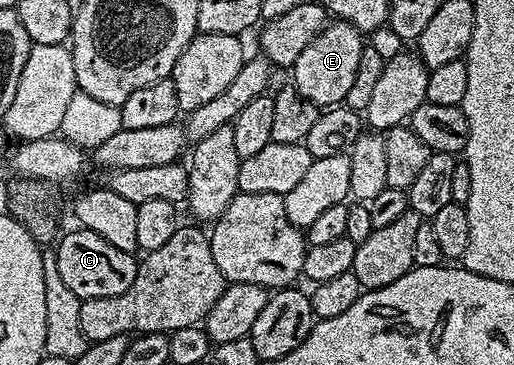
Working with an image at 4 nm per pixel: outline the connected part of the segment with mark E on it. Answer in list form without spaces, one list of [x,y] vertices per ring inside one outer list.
[[[327,22],[324,30],[312,41],[312,45],[307,45],[304,53],[300,53],[300,58],[295,61],[292,86],[320,109],[341,104],[348,97],[348,89],[352,89],[356,69],[360,66],[360,53],[364,46],[362,39],[363,32],[357,31],[351,23]]]

